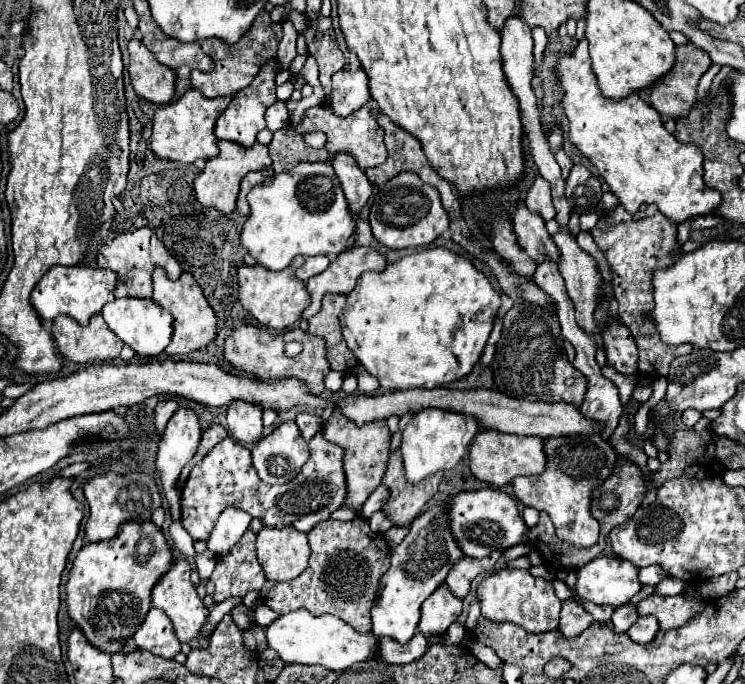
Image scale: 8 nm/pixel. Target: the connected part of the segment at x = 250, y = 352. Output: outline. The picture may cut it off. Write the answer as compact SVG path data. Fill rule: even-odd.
M240 324L230 338L226 338L224 342L224 358L236 368L242 370L248 376L254 376L258 380L268 380L268 378L300 378L308 384L310 392L314 392L316 396L320 396L324 392L324 378L330 372L330 364L326 358L326 342L324 338L312 336L300 328L288 330L288 332L278 332L278 334L270 334L268 330L260 328L260 326L250 326L250 324ZM286 342L300 342L304 346L304 350L298 356L286 356L284 346Z

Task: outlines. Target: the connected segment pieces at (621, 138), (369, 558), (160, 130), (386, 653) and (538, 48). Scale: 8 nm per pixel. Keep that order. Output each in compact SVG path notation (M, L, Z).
M580 40L572 52L558 52L556 54L554 72L558 76L558 84L562 86L560 108L570 122L570 142L598 168L604 182L610 186L610 192L620 200L620 204L630 212L638 212L640 204L656 204L656 208L670 218L672 222L684 222L694 216L710 214L722 200L718 190L704 186L702 180L702 152L698 146L680 144L666 128L662 126L660 114L644 102L638 94L630 94L620 100L606 98L600 88L596 86L596 78L590 72L590 58L588 58L588 44Z
M354 518L350 522L324 520L308 532L312 548L310 566L294 580L274 584L264 604L278 614L304 608L314 616L332 614L354 630L370 632L370 608L380 588L380 578L390 566L390 550L382 534L372 532L366 518Z
M188 90L180 100L160 106L154 112L152 126L152 150L158 158L176 160L182 164L192 164L196 160L210 160L218 156L218 138L214 136L214 124L218 116L226 110L232 96L224 98L206 98L198 90Z
M420 632L408 644L398 644L388 638L378 638L378 658L376 660L388 662L388 664L406 664L406 662L418 660L426 652L426 648L428 648L428 640Z
M540 26L532 28L532 38L534 38L534 60L536 60L536 64L540 64L540 58L542 58L544 46L546 46L546 42L548 42L546 30L542 30Z

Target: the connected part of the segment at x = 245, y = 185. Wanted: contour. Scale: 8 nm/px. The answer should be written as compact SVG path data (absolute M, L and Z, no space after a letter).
M286 126L274 132L274 138L270 142L270 158L272 158L272 166L262 170L262 172L250 172L244 180L242 180L242 188L238 194L238 212L242 216L250 214L248 202L246 202L246 194L256 186L266 182L268 178L280 174L280 172L288 172L290 168L294 168L298 162L324 162L328 152L324 148L316 150L310 148L302 134L294 132L294 128Z

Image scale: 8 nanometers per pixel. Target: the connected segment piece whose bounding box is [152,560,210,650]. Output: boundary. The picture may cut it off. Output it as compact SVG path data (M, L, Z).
M176 560L172 568L160 578L160 582L152 590L152 606L164 610L172 624L178 640L182 644L188 644L190 648L208 648L208 636L202 636L202 628L208 622L208 608L202 604L202 600L196 594L196 588L190 580L190 564L186 560Z

